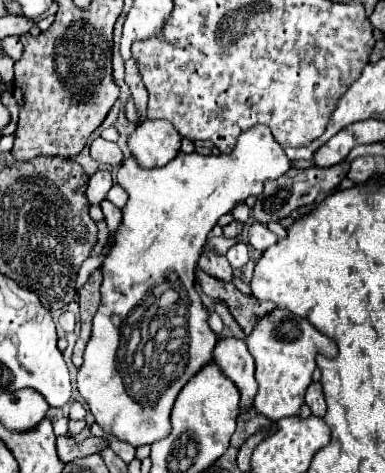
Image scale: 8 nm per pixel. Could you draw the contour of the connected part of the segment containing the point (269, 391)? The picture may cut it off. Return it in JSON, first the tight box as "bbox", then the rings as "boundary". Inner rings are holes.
{"bbox":[246,309,338,423],"boundary":[[[274,309],[270,315],[264,315],[264,319],[260,319],[246,337],[246,345],[256,361],[258,393],[254,397],[254,409],[270,423],[300,411],[300,405],[304,403],[304,391],[312,383],[312,373],[316,369],[316,355],[324,353],[326,357],[336,357],[338,353],[334,339],[286,309]]]}

